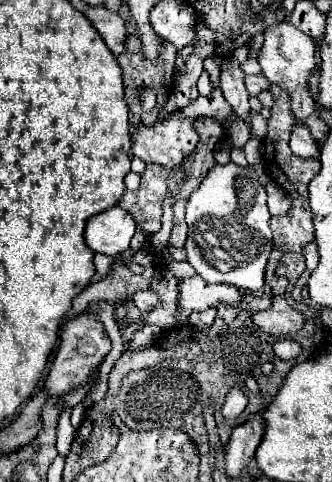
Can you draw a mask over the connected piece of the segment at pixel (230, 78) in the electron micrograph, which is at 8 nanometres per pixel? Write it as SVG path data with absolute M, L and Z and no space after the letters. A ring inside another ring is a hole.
M236 59L224 61L222 73L220 73L220 87L222 87L222 93L224 93L226 101L234 109L234 113L242 119L248 119L250 117L248 91L244 87L244 73L242 73Z

